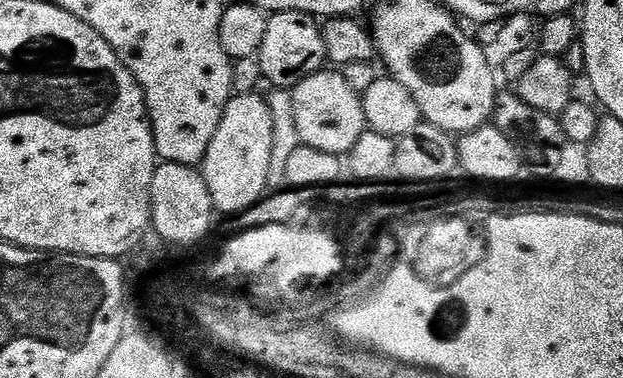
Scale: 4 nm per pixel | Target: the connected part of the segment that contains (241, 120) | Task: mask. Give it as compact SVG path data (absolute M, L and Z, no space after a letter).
M240 92L229 97L223 118L219 118L219 130L215 130L215 138L211 138L211 146L207 146L207 154L199 165L207 190L211 190L214 209L224 214L247 210L266 195L269 188L274 127L271 106L264 95Z

